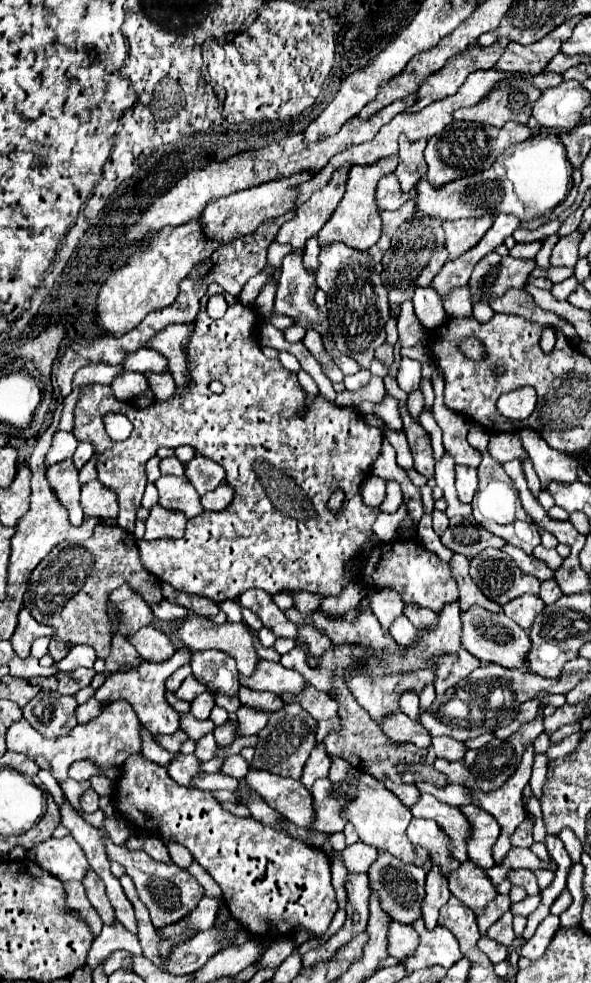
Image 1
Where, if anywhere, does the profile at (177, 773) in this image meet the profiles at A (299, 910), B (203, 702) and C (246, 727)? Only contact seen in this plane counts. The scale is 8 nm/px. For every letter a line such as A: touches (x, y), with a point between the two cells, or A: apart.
A: touches (175, 780)
B: apart
C: apart

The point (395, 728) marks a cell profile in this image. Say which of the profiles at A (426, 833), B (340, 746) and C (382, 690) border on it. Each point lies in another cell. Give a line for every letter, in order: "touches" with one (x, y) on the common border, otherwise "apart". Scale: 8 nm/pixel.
A: apart
B: touches (384, 734)
C: touches (389, 713)

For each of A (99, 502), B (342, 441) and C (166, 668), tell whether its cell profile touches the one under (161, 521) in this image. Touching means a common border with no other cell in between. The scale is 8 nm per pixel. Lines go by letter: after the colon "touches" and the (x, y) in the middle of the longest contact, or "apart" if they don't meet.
A: apart
B: touches (169, 538)
C: apart

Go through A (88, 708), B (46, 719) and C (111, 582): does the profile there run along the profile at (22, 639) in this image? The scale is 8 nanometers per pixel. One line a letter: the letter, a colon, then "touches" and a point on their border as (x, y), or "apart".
A: apart
B: apart
C: touches (40, 622)

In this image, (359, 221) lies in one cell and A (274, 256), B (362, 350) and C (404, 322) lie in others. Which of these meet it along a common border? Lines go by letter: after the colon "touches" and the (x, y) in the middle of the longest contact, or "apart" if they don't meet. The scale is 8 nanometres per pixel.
A: apart
B: touches (345, 244)
C: apart

